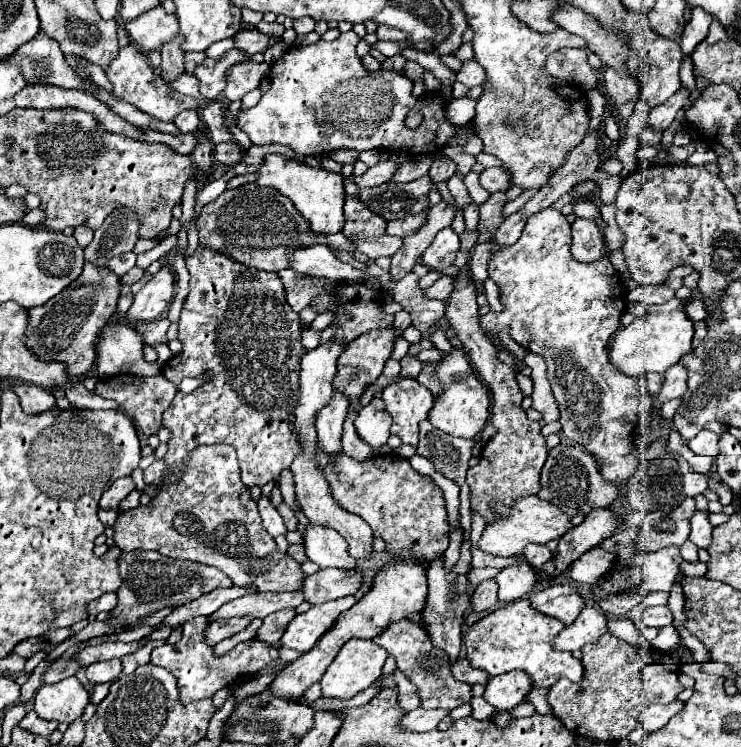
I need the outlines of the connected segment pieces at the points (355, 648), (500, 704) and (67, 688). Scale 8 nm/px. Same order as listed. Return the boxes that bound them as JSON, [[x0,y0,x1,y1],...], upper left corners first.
[[321,639,387,699],[485,671,533,711],[35,677,89,723]]

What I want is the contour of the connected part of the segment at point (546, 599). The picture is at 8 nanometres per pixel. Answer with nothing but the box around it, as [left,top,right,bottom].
[529,585,585,625]

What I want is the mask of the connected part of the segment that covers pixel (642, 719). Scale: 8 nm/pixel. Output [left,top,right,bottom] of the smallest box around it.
[639,701,683,731]

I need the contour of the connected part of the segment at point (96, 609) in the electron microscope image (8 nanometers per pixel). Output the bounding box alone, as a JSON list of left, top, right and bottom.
[89,593,117,615]

